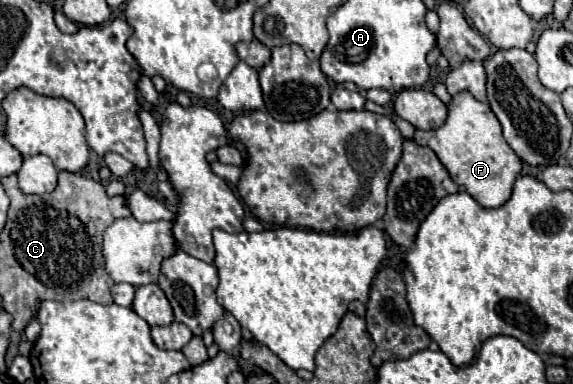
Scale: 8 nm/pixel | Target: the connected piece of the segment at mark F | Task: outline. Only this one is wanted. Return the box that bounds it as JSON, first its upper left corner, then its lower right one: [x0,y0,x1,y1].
[414,93,522,207]

